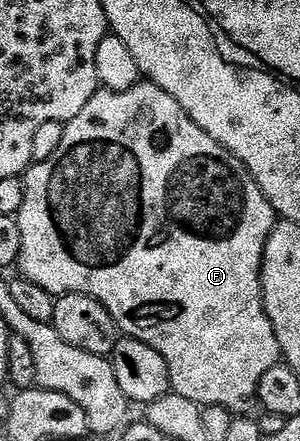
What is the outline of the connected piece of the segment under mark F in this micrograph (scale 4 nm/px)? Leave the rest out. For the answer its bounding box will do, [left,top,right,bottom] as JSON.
[17,83,282,414]

